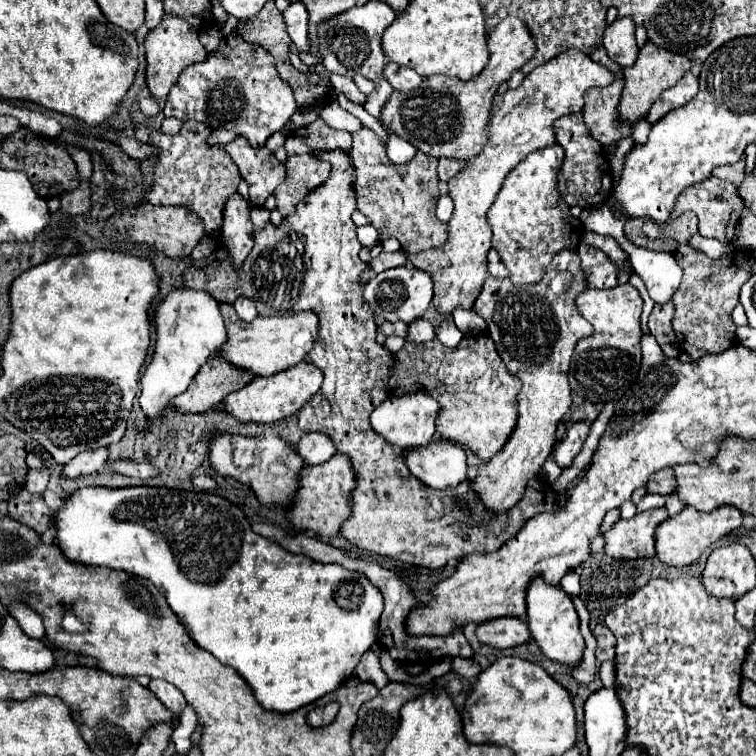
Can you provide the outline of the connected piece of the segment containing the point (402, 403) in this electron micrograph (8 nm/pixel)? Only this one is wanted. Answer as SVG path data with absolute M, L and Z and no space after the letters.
M426 393L388 397L388 401L384 401L384 405L378 405L372 411L370 423L372 423L372 429L380 437L384 437L392 447L398 447L404 453L404 451L424 447L430 443L430 439L434 435L434 421L436 421L438 409L440 409L440 405L436 405L436 401L432 397L428 397Z

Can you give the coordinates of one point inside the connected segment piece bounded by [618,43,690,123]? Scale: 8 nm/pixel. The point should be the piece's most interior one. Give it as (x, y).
(655, 69)

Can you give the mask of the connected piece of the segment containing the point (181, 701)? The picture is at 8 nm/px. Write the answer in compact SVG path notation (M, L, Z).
M154 679L154 681L150 681L150 689L164 703L164 707L168 711L172 711L172 719L178 719L182 715L182 711L186 707L186 699L174 685L170 685L168 681L162 681L162 679Z

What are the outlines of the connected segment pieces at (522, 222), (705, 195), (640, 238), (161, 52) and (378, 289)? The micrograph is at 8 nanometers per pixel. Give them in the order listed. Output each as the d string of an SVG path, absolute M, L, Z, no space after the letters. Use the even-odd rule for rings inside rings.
M558 145L540 149L522 159L504 179L504 185L488 211L492 227L492 247L508 267L518 285L536 283L544 277L548 263L562 249L576 249L582 237L582 223L570 215L570 207L556 189L556 175L564 151Z
M708 177L706 181L690 185L688 189L684 189L684 193L680 193L678 203L675 204L668 222L676 219L686 211L693 211L698 215L698 221L700 221L698 227L700 227L702 237L714 237L714 239L718 239L722 243L730 243L734 227L736 227L736 223L738 223L738 219L742 215L742 209L744 209L744 203L738 197L736 187L732 183L716 179L716 177Z
M630 219L630 221L624 225L624 235L626 235L626 239L628 239L630 243L634 243L634 245L638 245L638 247L648 247L648 249L652 249L652 241L646 239L644 233L642 233L642 229L640 229L642 223L644 223L644 219Z
M166 15L156 29L148 31L144 49L146 49L146 63L148 63L146 65L146 83L148 83L152 97L158 101L168 97L168 91L176 85L180 73L186 67L194 63L202 63L208 57L208 51L198 41L198 31L192 29L192 25L184 25L184 21L176 21L176 17L166 17Z
M404 265L404 267L396 267L396 269L386 269L386 271L374 275L364 285L362 295L378 319L384 319L390 323L402 321L408 325L426 313L426 309L432 301L432 281L430 281L428 273L424 273L412 265Z

